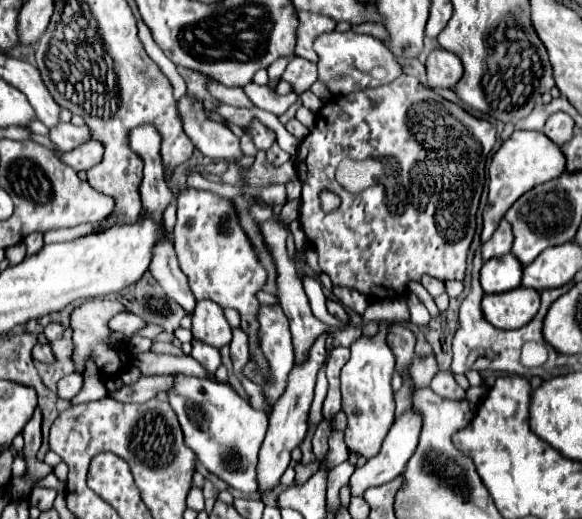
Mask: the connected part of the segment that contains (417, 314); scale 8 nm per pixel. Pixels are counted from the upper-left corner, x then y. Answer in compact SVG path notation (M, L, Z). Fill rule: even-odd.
M407 293L405 295L405 301L407 301L407 305L409 305L409 313L411 313L411 323L415 323L415 325L425 325L425 323L429 323L429 311L427 311L427 307L421 303L421 299L415 295L415 293Z

